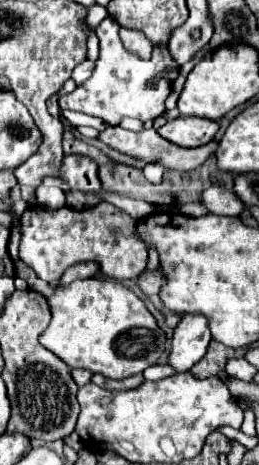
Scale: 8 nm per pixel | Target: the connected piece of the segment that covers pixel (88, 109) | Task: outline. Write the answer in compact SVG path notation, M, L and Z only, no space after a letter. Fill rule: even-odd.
M106 17L96 27L96 35L100 39L100 59L96 61L96 69L86 83L76 87L72 93L60 97L60 108L64 110L67 105L67 108L80 110L86 115L100 117L108 125L120 125L124 117L134 117L140 121L150 121L160 117L166 111L164 101L170 95L170 83L166 79L158 79L154 87L150 85L158 77L158 71L166 67L178 67L174 65L174 59L170 57L168 49L154 47L152 59L142 61L140 57L124 49L118 37L118 23L112 17Z

